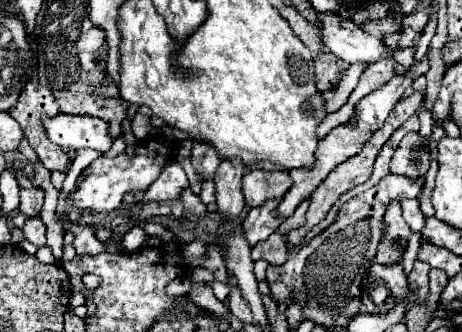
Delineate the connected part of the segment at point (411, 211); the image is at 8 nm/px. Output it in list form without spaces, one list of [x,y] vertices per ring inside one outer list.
[[[403,200],[401,210],[403,210],[403,216],[409,222],[411,230],[421,232],[421,226],[425,224],[425,216],[423,216],[423,212],[419,208],[419,202],[417,200]]]

